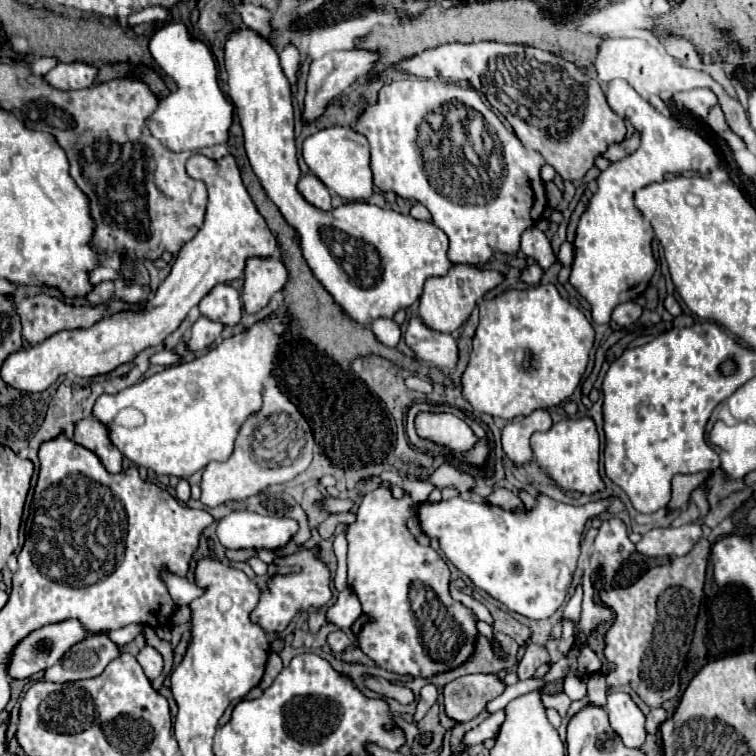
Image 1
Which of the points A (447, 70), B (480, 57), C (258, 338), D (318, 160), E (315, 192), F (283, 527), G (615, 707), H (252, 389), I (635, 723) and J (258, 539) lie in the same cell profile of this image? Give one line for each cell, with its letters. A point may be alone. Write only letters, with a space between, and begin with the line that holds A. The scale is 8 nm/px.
A B
C H
D
E
F J
G I

